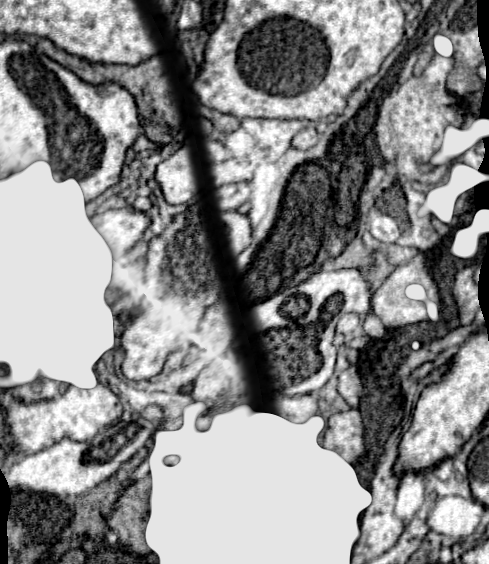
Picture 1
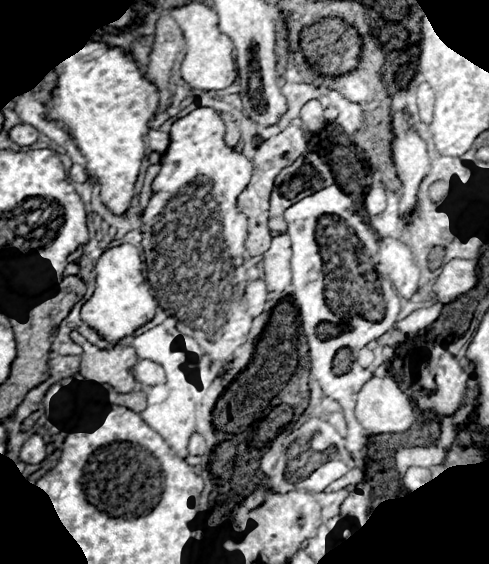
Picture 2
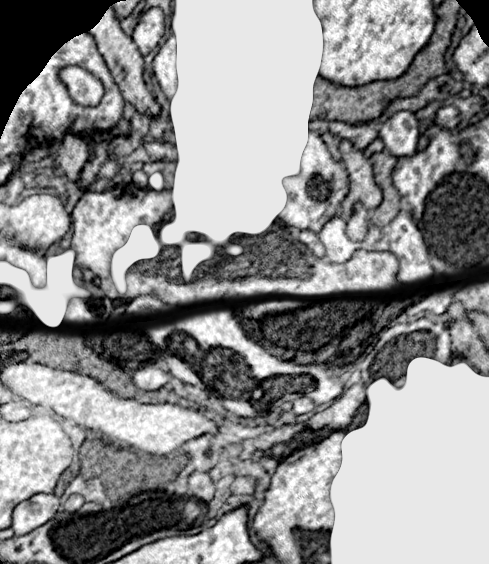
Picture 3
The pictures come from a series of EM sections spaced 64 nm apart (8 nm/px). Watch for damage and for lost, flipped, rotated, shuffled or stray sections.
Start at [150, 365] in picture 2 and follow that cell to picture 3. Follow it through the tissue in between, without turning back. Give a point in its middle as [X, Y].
[356, 230]

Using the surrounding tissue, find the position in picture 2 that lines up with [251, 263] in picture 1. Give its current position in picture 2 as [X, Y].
[259, 328]

